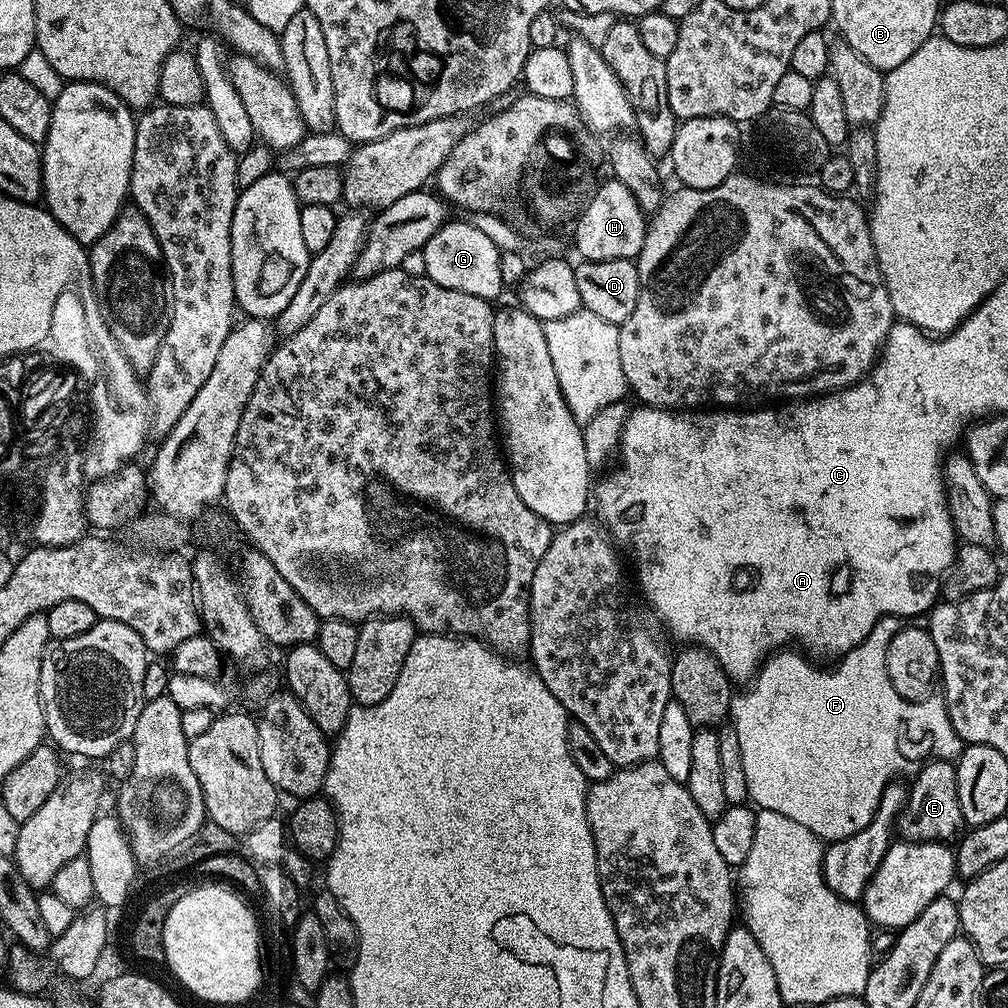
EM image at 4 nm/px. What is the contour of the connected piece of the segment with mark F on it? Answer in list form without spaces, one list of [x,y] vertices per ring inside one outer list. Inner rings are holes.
[[[883,616],[874,626],[874,630],[870,630],[868,637],[858,647],[850,650],[842,657],[837,663],[840,665],[833,672],[823,672],[822,669],[815,668],[810,661],[803,660],[799,656],[799,654],[801,655],[799,651],[777,651],[760,665],[760,671],[756,673],[751,681],[750,687],[752,689],[745,696],[737,695],[733,699],[730,724],[738,734],[738,746],[742,746],[742,766],[746,770],[748,798],[757,809],[765,808],[766,810],[774,810],[774,814],[786,814],[786,818],[794,818],[794,822],[799,822],[802,826],[806,826],[819,840],[825,842],[850,838],[850,834],[858,834],[858,830],[862,830],[862,826],[870,826],[870,818],[874,818],[874,814],[878,810],[878,802],[884,793],[884,788],[887,784],[893,783],[895,776],[892,775],[895,772],[910,771],[909,773],[911,773],[913,771],[912,764],[920,766],[925,762],[931,761],[933,757],[937,760],[955,761],[960,753],[964,751],[966,745],[952,725],[948,717],[948,707],[944,704],[943,699],[929,698],[919,703],[912,703],[900,697],[891,684],[887,674],[887,647],[890,646],[891,639],[898,634],[901,627],[901,617]]]

